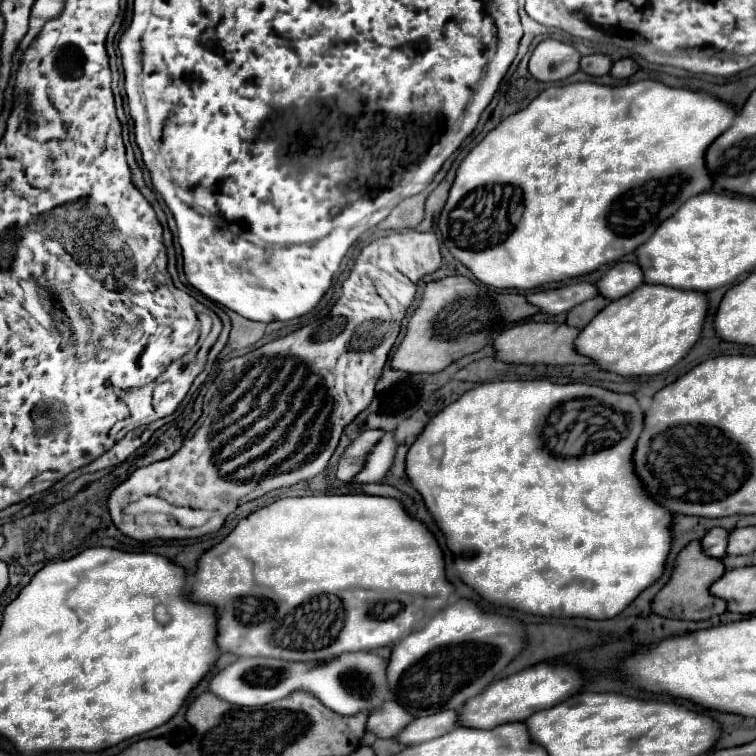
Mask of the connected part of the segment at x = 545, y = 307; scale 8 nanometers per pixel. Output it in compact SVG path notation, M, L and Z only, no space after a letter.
M588 282L580 284L568 284L560 286L554 290L540 290L540 292L530 292L526 294L526 300L534 306L540 308L540 312L556 316L562 312L568 312L570 308L582 304L588 298L596 296L596 286Z

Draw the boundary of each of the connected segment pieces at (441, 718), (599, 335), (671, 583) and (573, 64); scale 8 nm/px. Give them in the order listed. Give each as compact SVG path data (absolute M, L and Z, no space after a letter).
M448 710L426 718L416 718L412 720L412 724L408 724L408 728L404 728L404 732L400 732L400 736L396 736L396 740L404 746L412 746L412 744L420 744L438 736L444 736L456 726L456 716L458 716L456 710Z
M642 284L634 292L626 294L616 302L610 302L604 310L600 310L592 318L592 322L580 330L580 334L574 340L574 348L578 354L592 358L606 372L614 372L618 376L628 376L628 378L656 376L670 370L674 364L678 364L694 346L706 318L706 306L708 300L700 292L680 292L676 288Z
M690 542L676 556L676 564L674 564L670 580L654 596L652 612L660 614L664 618L676 618L676 620L708 620L712 616L720 616L726 610L726 602L722 598L714 598L708 592L708 588L712 582L716 582L724 574L724 570L726 568L724 568L722 560L706 556L700 548L700 542Z
M542 40L532 58L530 58L530 74L540 82L558 82L572 76L578 70L580 54L558 40Z

